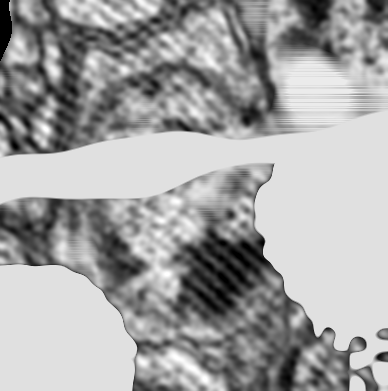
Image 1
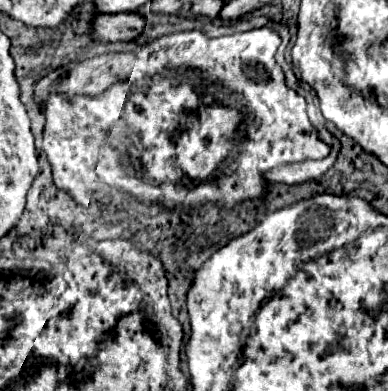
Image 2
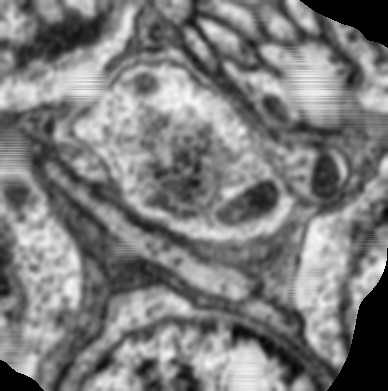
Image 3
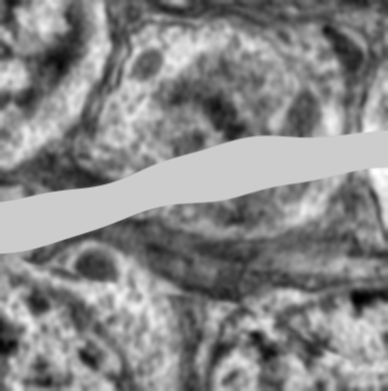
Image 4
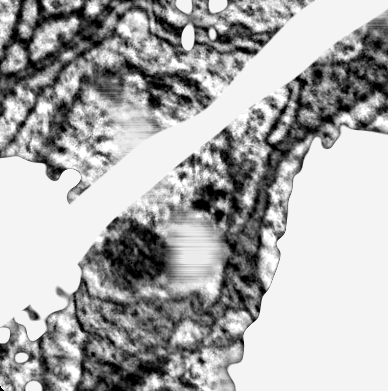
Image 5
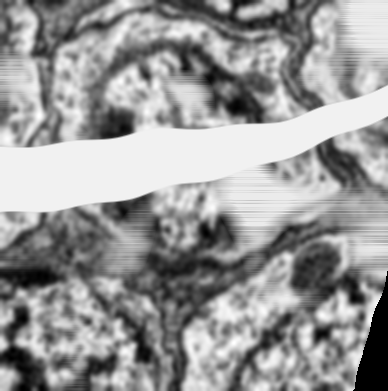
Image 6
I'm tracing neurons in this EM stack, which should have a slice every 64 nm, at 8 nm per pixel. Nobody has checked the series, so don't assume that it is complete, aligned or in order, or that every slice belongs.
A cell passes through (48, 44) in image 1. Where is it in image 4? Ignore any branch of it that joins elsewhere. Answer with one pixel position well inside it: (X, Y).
(174, 0)

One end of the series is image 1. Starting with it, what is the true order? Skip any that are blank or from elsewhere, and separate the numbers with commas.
1, 5, 6, 2, 4, 3

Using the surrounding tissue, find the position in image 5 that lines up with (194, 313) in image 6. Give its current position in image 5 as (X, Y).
(264, 283)

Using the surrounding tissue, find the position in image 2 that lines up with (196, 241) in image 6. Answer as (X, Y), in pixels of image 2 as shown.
(189, 194)

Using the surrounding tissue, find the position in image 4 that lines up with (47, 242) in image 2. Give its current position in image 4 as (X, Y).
(357, 260)

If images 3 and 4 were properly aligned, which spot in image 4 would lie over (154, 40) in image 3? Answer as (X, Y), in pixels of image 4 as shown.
(135, 20)

